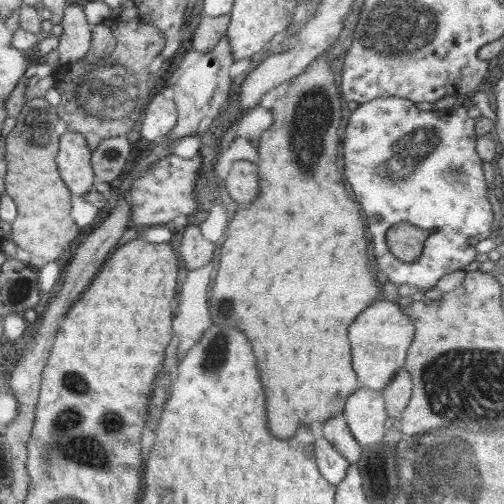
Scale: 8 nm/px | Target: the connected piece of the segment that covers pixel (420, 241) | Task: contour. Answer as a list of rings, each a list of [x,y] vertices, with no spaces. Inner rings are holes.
[[[397,222],[388,230],[386,243],[394,257],[410,264],[420,260],[426,238],[428,238],[428,230],[414,228],[407,222]]]

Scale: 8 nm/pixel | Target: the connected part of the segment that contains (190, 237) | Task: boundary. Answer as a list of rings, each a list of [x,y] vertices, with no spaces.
[[[186,226],[182,240],[177,240],[175,246],[186,268],[190,270],[210,264],[214,258],[213,252],[217,247],[216,244],[204,238],[198,226]]]

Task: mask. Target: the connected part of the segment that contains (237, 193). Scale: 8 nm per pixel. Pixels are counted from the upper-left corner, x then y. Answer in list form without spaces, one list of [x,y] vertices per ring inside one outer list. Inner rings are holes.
[[[234,161],[225,176],[225,186],[232,198],[241,206],[248,206],[259,193],[257,163]]]

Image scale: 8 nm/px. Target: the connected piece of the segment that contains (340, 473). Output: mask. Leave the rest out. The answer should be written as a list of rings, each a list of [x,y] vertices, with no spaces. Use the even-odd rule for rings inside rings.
[[[326,438],[315,440],[314,444],[316,444],[314,452],[316,452],[316,464],[320,474],[333,485],[342,482],[350,465],[349,462]]]

